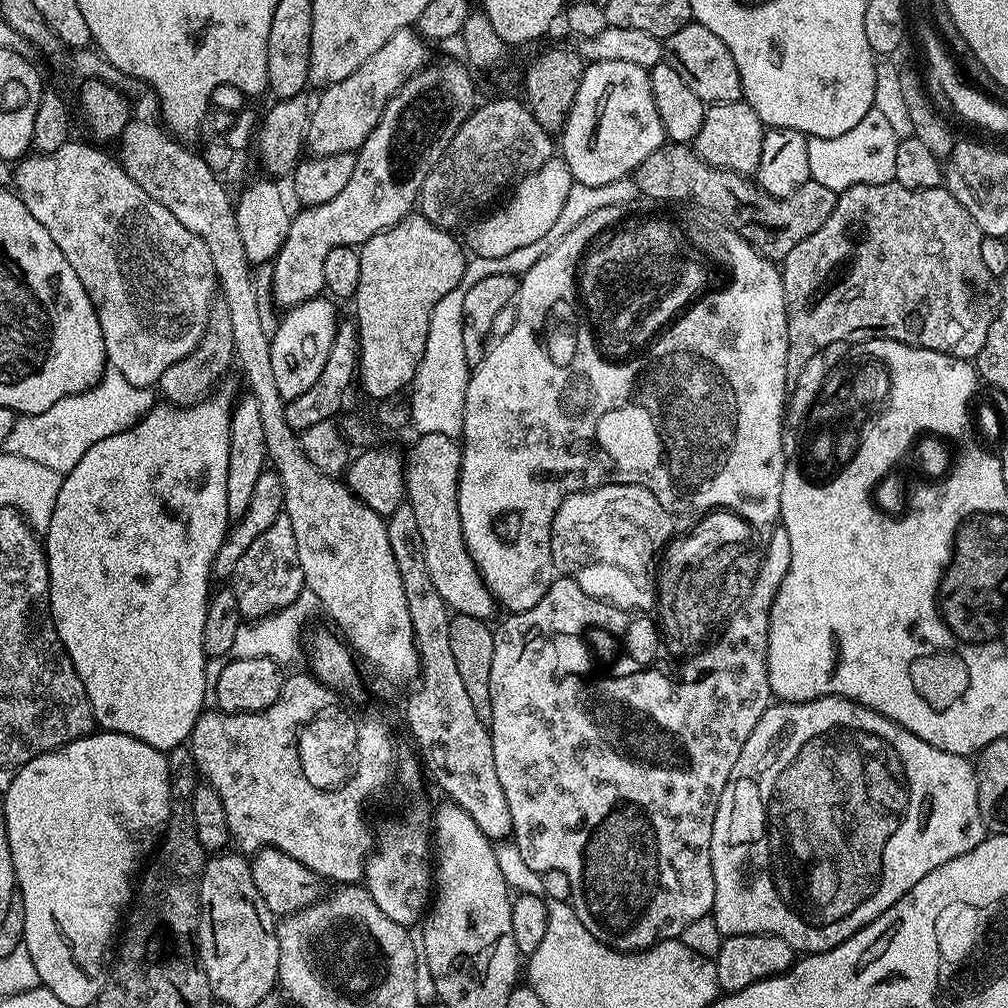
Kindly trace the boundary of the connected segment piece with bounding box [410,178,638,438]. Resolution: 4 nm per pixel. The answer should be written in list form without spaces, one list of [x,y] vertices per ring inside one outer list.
[[[625,178],[618,182],[606,182],[603,186],[586,186],[574,182],[570,186],[570,194],[566,197],[566,203],[563,204],[562,210],[558,214],[558,222],[554,222],[554,226],[550,226],[550,230],[546,234],[542,234],[542,238],[538,238],[538,242],[530,242],[530,246],[522,246],[519,250],[514,250],[510,254],[502,254],[502,258],[482,258],[473,255],[465,263],[459,288],[450,290],[450,294],[446,294],[446,298],[442,298],[442,302],[438,302],[438,306],[434,306],[434,314],[430,314],[430,334],[426,334],[426,350],[422,354],[422,362],[418,366],[416,376],[410,385],[410,393],[412,392],[412,400],[410,396],[410,424],[417,428],[415,430],[417,433],[446,434],[456,438],[464,431],[466,386],[470,375],[466,350],[462,346],[462,298],[464,292],[470,290],[470,286],[474,286],[474,282],[482,282],[482,278],[490,278],[490,274],[510,274],[519,277],[521,274],[528,272],[530,266],[534,266],[534,262],[541,260],[558,241],[566,238],[566,234],[570,234],[570,230],[574,230],[574,226],[578,226],[578,222],[582,222],[582,218],[594,214],[594,210],[602,210],[602,206],[614,206],[619,209],[623,204],[630,203],[634,198],[637,199],[637,196],[636,181],[632,178]]]

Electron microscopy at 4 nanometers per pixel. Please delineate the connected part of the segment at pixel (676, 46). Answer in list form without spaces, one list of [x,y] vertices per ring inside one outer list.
[[[693,22],[682,26],[678,34],[670,34],[662,43],[663,63],[670,65],[677,72],[678,78],[682,78],[682,82],[686,82],[686,86],[690,86],[690,90],[694,90],[694,94],[698,94],[705,105],[734,102],[743,97],[738,66],[734,66],[734,58],[730,58],[730,50],[726,50],[726,42],[722,42],[718,34],[713,34],[706,30],[706,26]]]

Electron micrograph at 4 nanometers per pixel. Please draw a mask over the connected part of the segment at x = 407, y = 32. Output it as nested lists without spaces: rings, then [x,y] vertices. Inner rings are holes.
[[[412,28],[398,30],[398,34],[394,34],[394,38],[390,38],[390,42],[386,42],[386,46],[382,46],[382,50],[370,54],[370,58],[366,58],[366,62],[362,62],[362,66],[358,66],[358,70],[354,70],[354,74],[350,74],[350,78],[342,78],[342,82],[334,82],[329,88],[323,89],[319,93],[320,101],[317,104],[315,101],[308,118],[307,147],[313,148],[311,151],[317,156],[333,156],[339,152],[359,150],[366,142],[366,138],[370,138],[374,126],[378,126],[392,95],[412,75],[421,72],[429,63],[430,57],[428,57],[426,47],[428,46]]]

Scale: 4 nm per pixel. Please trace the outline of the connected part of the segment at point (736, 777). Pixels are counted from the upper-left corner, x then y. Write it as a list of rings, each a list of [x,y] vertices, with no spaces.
[[[823,696],[797,704],[773,702],[768,705],[762,718],[758,718],[758,726],[754,726],[750,738],[746,738],[746,746],[742,746],[742,754],[738,754],[738,762],[734,762],[734,770],[730,770],[730,778],[722,790],[722,798],[714,814],[714,834],[710,834],[714,902],[710,920],[716,923],[721,937],[770,934],[782,938],[782,942],[790,942],[790,946],[800,954],[825,952],[846,942],[846,938],[890,910],[890,906],[894,906],[894,902],[898,902],[898,898],[902,898],[910,886],[926,878],[930,870],[942,866],[942,862],[950,862],[950,858],[958,858],[958,854],[966,854],[966,850],[974,850],[974,846],[978,846],[985,835],[982,814],[978,810],[976,769],[971,759],[946,754],[946,750],[938,750],[930,746],[930,742],[922,742],[922,738],[910,734],[910,730],[857,704],[855,700]]]

